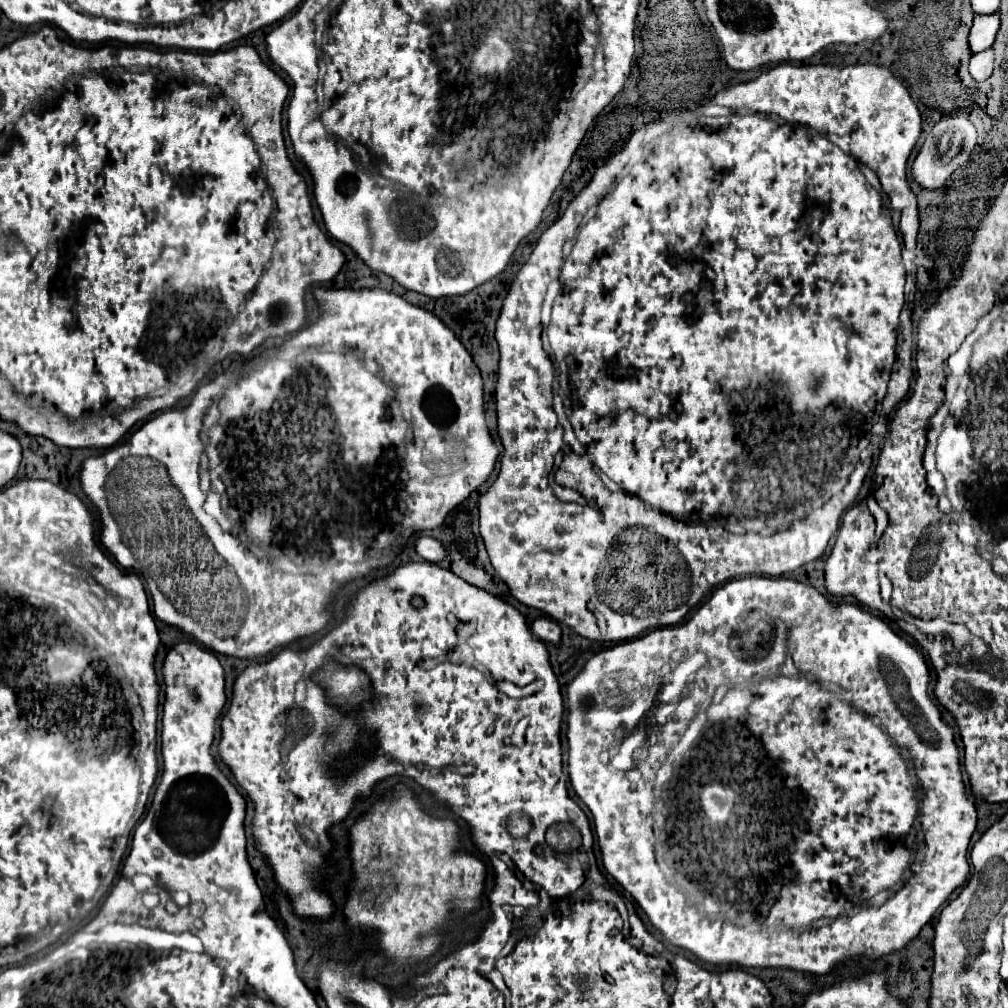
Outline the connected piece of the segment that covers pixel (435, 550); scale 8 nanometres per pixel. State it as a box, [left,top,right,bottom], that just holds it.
[414,536,444,562]

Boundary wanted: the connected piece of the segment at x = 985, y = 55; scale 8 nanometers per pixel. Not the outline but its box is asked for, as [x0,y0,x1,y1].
[968,48,994,82]

